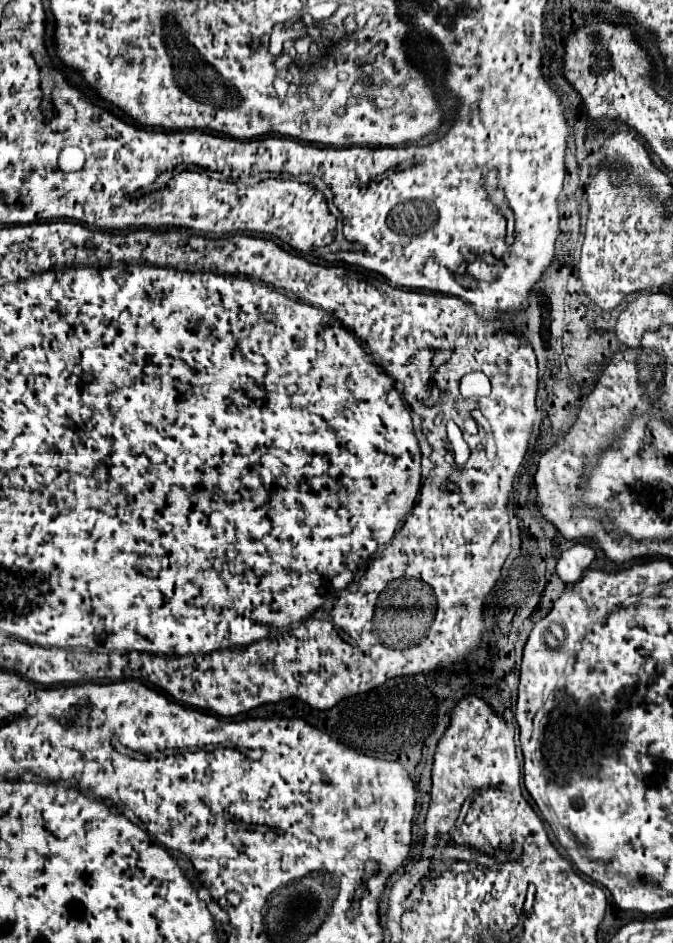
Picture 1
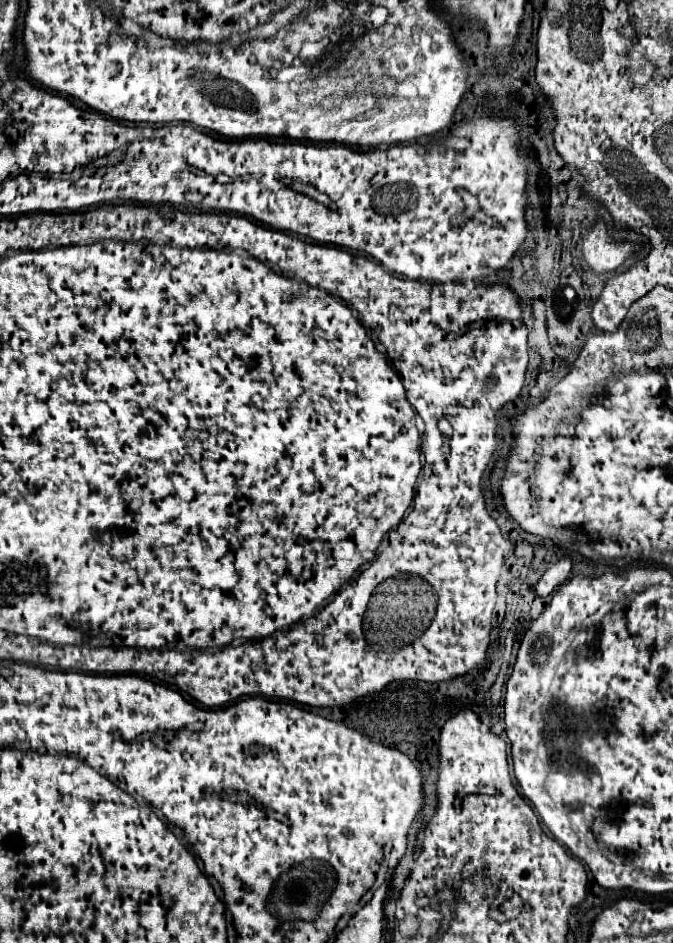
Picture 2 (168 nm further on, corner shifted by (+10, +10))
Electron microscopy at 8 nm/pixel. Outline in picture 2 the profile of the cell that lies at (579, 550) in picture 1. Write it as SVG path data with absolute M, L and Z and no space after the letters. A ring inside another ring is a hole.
M569 558L557 560L557 562L543 574L543 578L537 582L535 594L537 594L539 598L551 596L551 594L569 578L569 572L571 572L571 560L569 560Z

